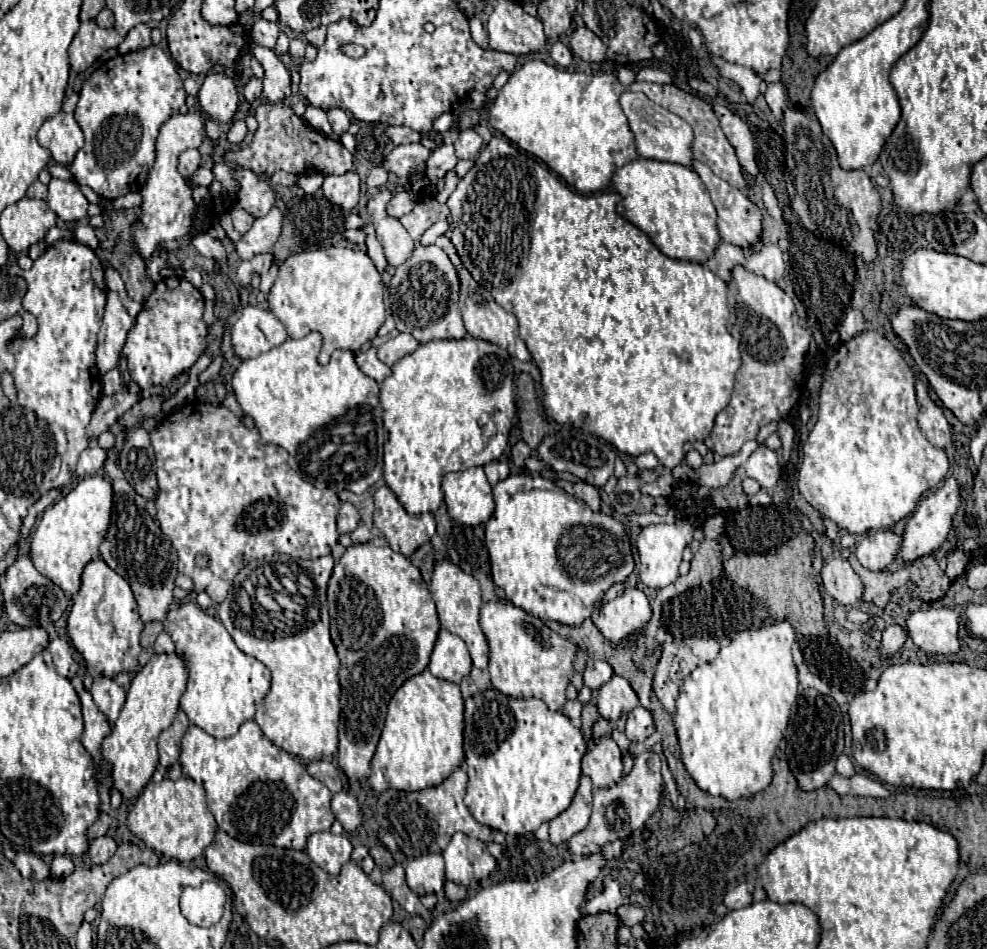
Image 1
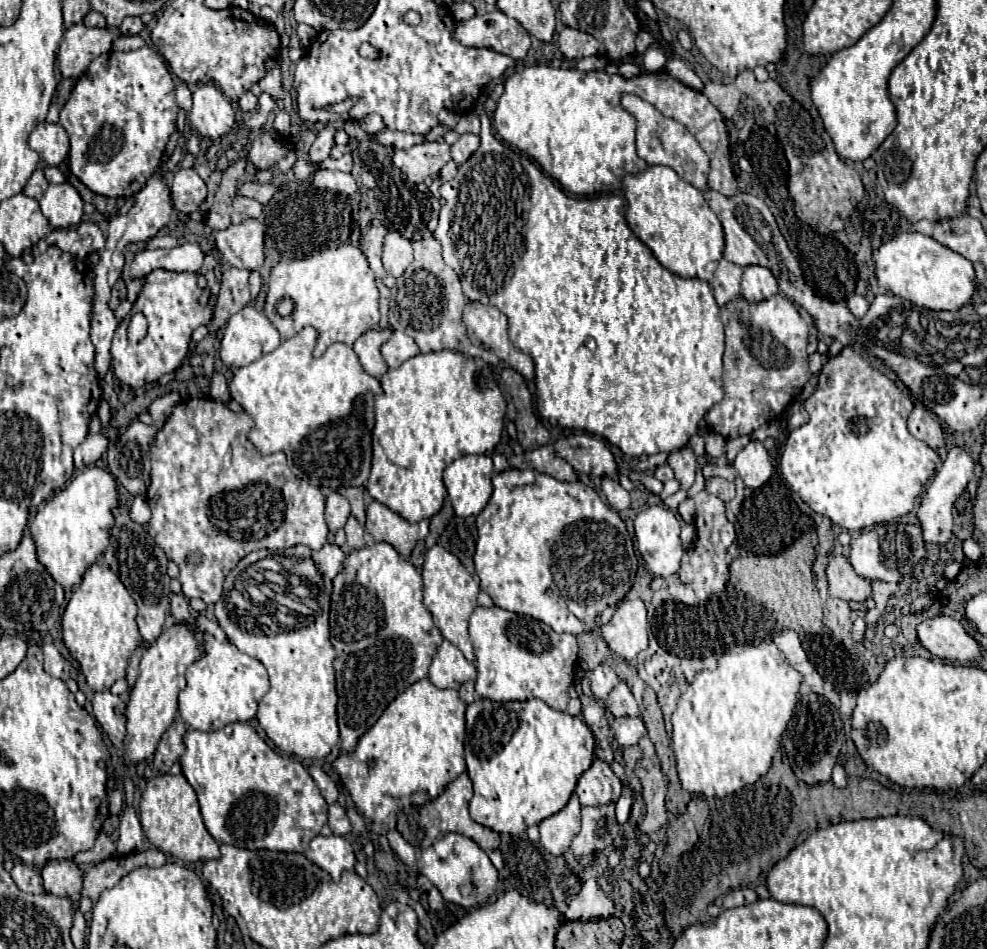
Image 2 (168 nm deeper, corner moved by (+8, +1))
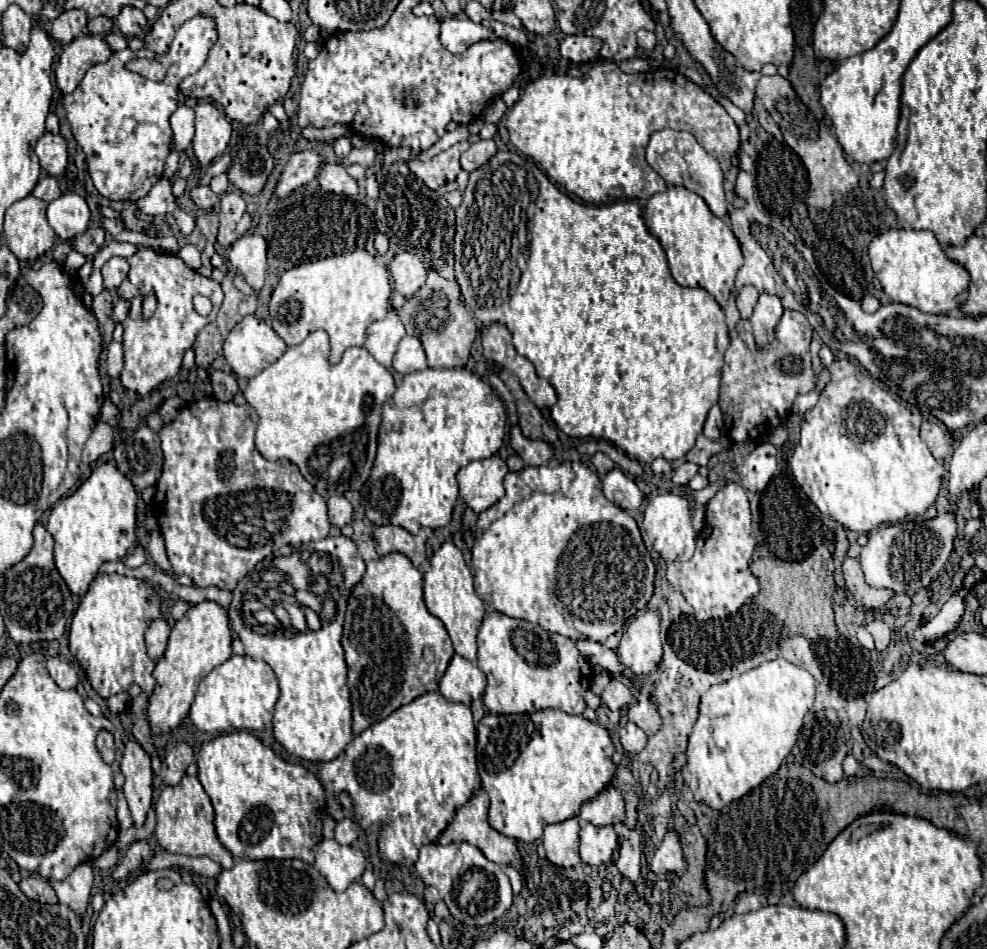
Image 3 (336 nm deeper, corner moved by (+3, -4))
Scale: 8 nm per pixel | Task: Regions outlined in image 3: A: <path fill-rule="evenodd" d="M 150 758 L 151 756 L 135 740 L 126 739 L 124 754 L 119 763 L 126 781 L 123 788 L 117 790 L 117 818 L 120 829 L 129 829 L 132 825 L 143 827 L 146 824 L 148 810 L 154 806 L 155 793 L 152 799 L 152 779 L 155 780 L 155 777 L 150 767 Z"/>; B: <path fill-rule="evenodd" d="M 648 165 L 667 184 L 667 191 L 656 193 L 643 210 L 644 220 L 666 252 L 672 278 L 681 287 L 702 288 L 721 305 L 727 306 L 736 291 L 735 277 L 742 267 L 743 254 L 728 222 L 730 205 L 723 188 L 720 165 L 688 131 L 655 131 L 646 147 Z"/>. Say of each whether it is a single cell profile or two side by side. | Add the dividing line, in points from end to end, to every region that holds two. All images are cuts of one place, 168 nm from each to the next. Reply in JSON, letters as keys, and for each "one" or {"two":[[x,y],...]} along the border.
{"A":{"two":[[123,788],[122,792],[133,824]]},"B":{"two":[[667,186],[684,186],[695,192],[714,214],[727,220]]}}

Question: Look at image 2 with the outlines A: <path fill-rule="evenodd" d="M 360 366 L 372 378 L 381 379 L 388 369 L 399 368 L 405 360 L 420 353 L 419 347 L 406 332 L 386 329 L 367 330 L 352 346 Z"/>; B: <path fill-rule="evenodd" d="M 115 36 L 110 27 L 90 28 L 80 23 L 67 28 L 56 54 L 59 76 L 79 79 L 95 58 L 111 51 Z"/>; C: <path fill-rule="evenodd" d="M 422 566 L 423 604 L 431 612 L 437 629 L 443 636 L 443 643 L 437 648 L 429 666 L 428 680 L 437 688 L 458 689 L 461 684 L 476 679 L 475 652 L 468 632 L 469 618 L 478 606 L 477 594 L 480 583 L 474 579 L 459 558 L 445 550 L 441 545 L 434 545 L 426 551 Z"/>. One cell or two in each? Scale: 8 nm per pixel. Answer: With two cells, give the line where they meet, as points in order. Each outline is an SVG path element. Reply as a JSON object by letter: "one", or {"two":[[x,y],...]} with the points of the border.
{"A":{"two":[[392,331],[379,348],[380,356],[388,368]]},"B":"one","C":{"two":[[444,639],[448,639],[473,663]]}}

